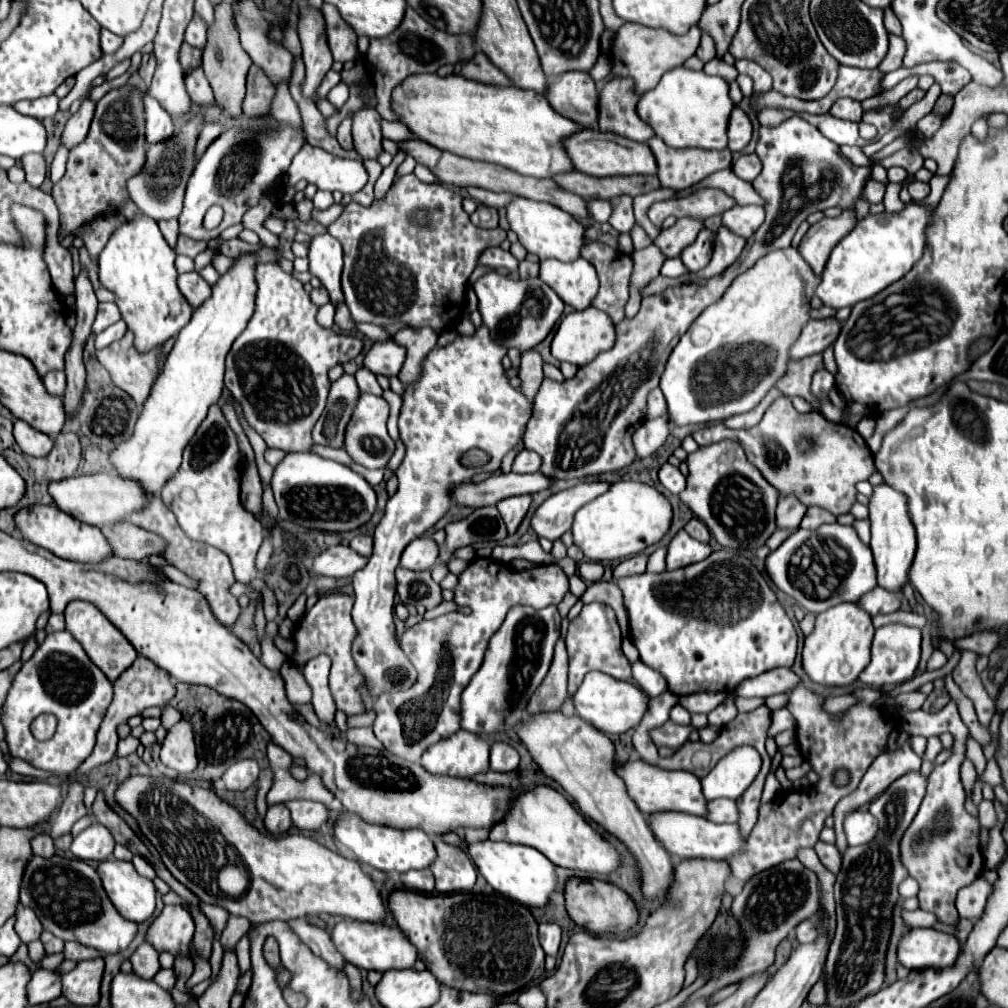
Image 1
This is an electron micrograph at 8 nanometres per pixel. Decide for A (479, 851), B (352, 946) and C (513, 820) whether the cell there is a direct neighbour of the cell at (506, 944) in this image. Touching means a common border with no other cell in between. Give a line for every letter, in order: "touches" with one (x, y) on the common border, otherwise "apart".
A: touches (512, 898)
B: touches (409, 940)
C: apart

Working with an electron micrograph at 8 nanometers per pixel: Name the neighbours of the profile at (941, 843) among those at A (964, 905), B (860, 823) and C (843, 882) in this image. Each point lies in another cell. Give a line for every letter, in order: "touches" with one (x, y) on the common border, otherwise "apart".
A: touches (959, 891)
B: apart
C: touches (908, 827)

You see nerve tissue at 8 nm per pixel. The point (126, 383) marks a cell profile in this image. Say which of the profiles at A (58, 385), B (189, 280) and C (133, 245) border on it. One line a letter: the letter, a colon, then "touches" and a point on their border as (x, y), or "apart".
A: apart
B: apart
C: touches (136, 348)

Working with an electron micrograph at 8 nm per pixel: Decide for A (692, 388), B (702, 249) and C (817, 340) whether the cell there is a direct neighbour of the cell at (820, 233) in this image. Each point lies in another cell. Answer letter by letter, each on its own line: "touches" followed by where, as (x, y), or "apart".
A: touches (807, 262)
B: apart
C: apart

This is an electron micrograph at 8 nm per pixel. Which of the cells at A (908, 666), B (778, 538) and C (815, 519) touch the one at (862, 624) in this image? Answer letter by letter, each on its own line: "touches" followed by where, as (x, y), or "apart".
A: touches (869, 653)
B: apart
C: apart

